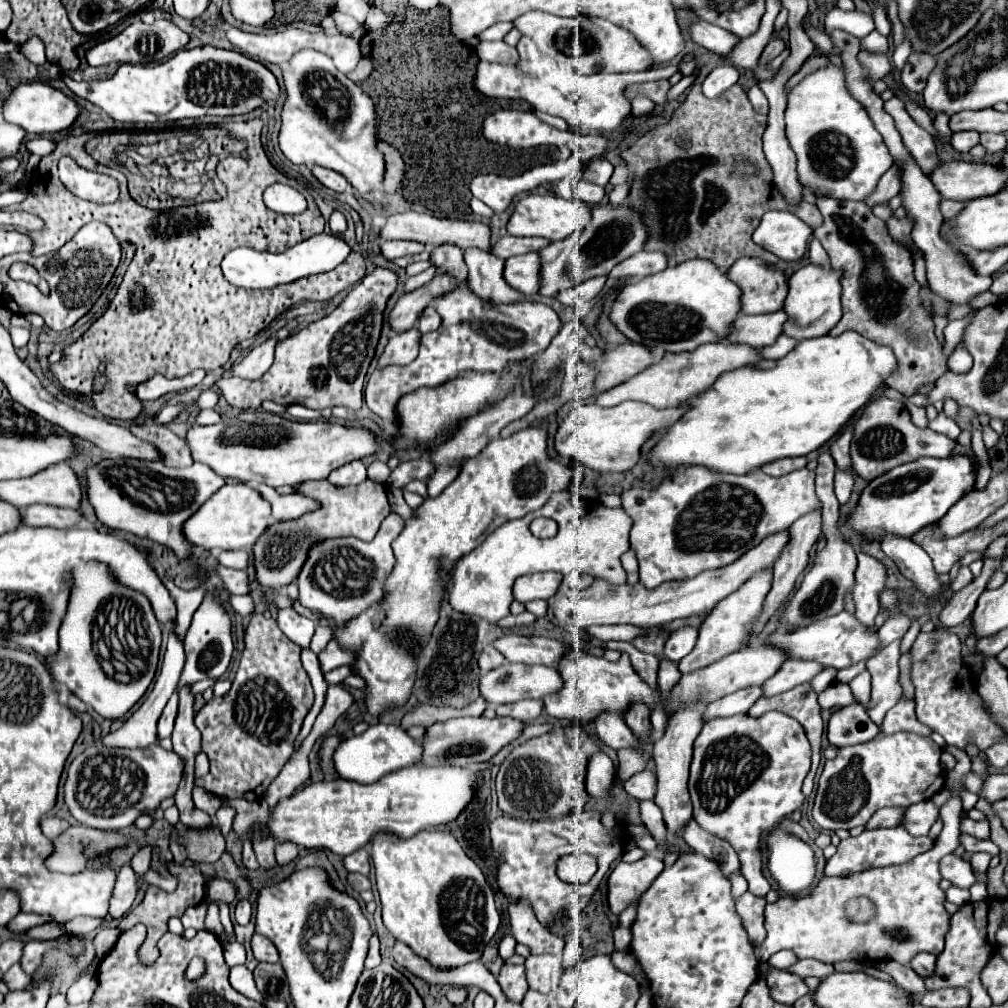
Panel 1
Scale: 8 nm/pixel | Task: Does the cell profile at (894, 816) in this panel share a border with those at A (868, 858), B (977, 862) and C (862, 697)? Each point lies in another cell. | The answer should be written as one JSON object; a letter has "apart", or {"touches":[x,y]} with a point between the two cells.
{"A":{"touches":[882,827]},"B":"apart","C":"apart"}

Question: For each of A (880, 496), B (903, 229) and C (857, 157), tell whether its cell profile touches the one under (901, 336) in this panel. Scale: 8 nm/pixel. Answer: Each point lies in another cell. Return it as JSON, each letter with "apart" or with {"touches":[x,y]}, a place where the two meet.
{"A":"apart","B":{"touches":[893,238]},"C":{"touches":[838,198]}}

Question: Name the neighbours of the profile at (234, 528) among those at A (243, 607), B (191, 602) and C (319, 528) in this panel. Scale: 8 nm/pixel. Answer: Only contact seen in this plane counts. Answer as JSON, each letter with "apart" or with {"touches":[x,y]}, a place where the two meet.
{"A":"apart","B":"apart","C":{"touches":[262,534]}}

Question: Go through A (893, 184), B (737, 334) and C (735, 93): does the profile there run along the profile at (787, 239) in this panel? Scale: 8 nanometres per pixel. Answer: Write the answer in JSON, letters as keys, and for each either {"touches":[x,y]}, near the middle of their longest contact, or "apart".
{"A":"apart","B":"apart","C":{"touches":[759,223]}}

